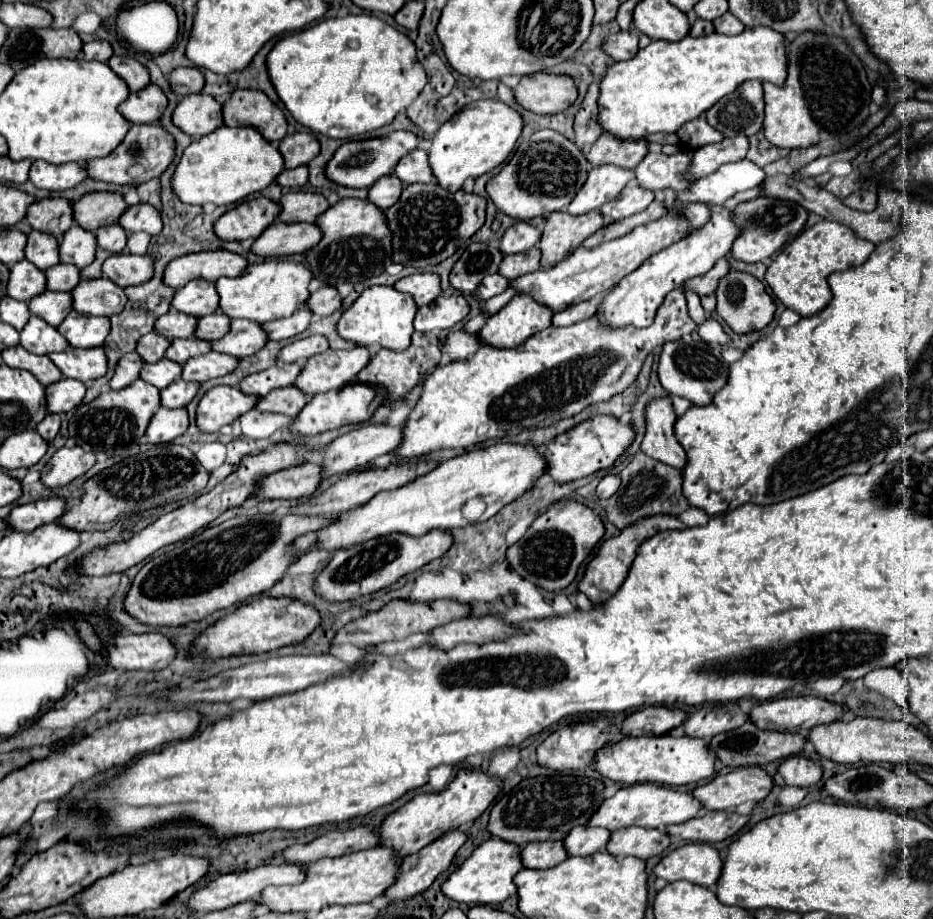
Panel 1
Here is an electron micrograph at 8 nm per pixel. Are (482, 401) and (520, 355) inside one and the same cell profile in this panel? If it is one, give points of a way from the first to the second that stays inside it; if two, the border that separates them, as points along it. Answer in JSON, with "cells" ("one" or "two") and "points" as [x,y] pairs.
{"cells":"one","points":[[483,389]]}

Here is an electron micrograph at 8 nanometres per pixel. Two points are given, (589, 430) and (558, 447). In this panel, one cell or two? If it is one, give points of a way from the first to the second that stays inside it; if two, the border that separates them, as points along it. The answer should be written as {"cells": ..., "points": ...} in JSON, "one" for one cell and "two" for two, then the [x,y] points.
{"cells":"one","points":[[577,455]]}

